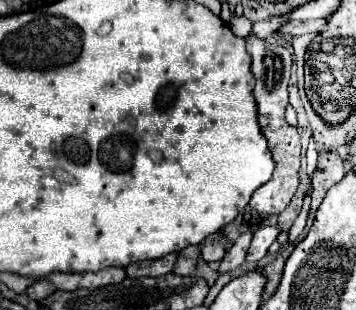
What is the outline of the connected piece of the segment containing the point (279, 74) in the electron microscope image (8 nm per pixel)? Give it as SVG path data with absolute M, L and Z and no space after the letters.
M247 36L247 52L251 56L251 70L257 80L253 94L255 94L255 102L257 102L259 126L261 126L263 136L269 142L269 150L275 160L275 172L273 172L271 180L253 192L249 206L253 210L257 210L259 214L281 214L289 206L291 198L295 196L295 192L299 188L299 168L301 168L299 132L295 126L287 124L287 120L285 120L287 84L289 84L289 76L291 76L293 58L285 46L279 44L279 54L275 54L271 40L261 40L257 36Z

